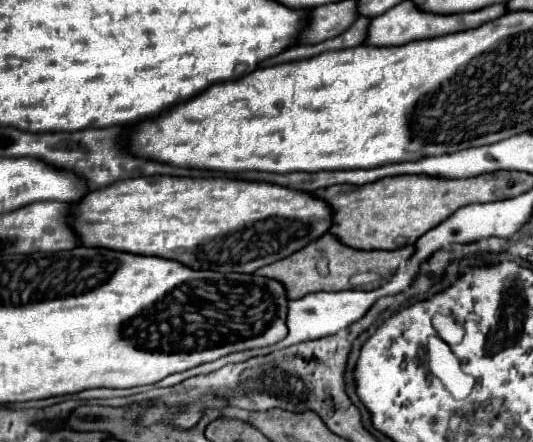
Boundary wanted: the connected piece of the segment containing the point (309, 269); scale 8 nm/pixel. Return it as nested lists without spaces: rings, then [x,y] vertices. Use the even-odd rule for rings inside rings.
[[[326,233],[324,237],[320,237],[318,241],[312,241],[308,247],[304,247],[302,251],[296,251],[288,259],[282,259],[280,263],[272,263],[268,267],[260,267],[260,271],[256,271],[256,275],[282,281],[288,291],[288,299],[300,299],[308,293],[316,293],[316,291],[344,291],[344,289],[372,291],[372,289],[380,287],[380,281],[392,277],[398,271],[398,267],[414,255],[414,249],[416,247],[408,245],[408,247],[400,247],[394,251],[364,251],[364,249],[348,247],[340,239],[336,239],[336,235]],[[360,273],[370,273],[372,281],[362,283],[362,285],[356,285],[356,283],[352,285],[350,277],[360,275]]]

